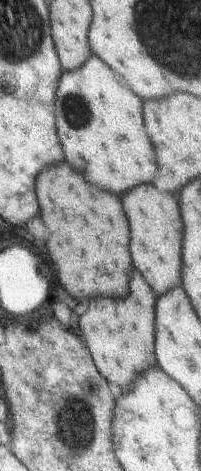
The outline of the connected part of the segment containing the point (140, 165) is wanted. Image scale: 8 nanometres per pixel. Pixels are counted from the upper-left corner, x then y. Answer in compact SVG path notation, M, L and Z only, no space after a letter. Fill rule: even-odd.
M97 55L90 58L77 71L62 76L59 89L59 130L63 146L67 148L67 162L91 180L91 184L123 194L129 188L151 182L157 170L155 150L145 132L143 104L127 88L121 88L113 69ZM75 94L89 104L93 124L75 124Z

